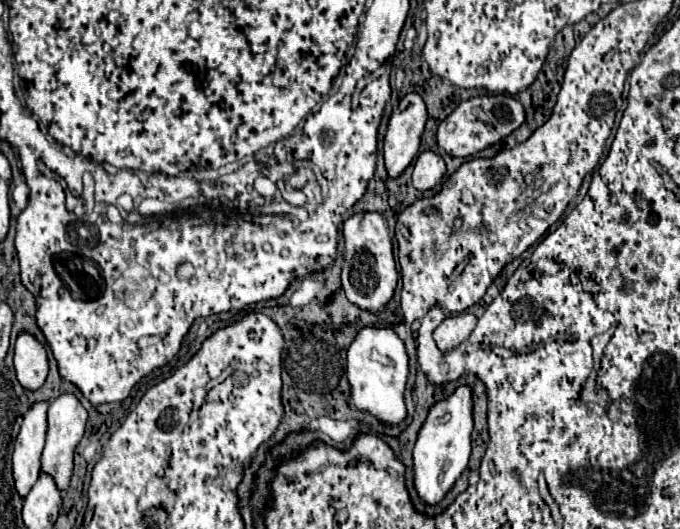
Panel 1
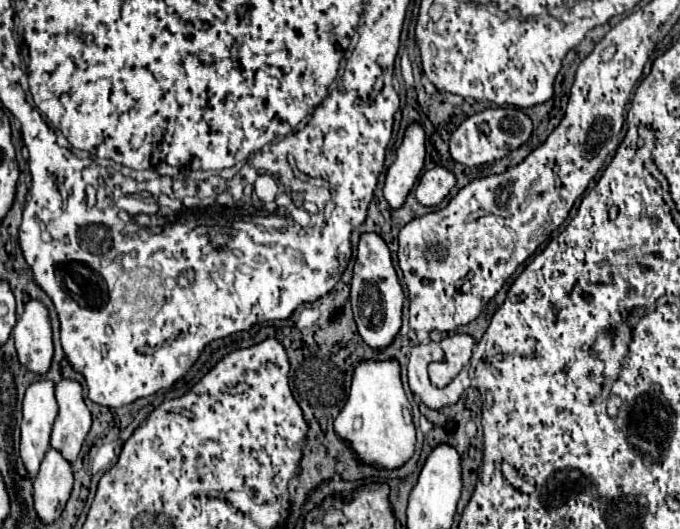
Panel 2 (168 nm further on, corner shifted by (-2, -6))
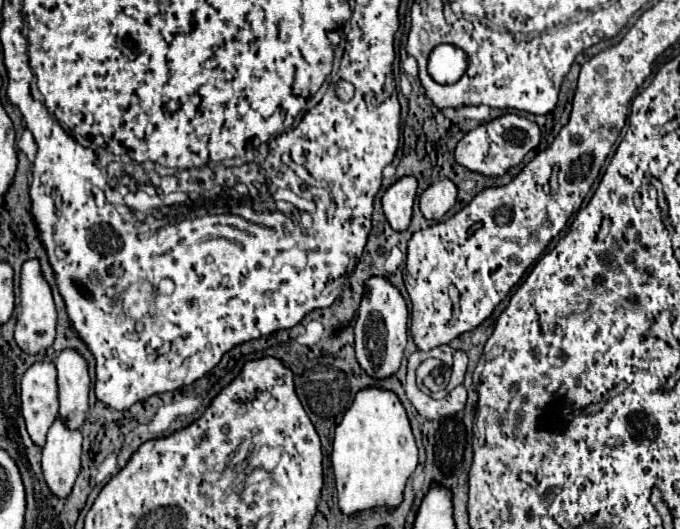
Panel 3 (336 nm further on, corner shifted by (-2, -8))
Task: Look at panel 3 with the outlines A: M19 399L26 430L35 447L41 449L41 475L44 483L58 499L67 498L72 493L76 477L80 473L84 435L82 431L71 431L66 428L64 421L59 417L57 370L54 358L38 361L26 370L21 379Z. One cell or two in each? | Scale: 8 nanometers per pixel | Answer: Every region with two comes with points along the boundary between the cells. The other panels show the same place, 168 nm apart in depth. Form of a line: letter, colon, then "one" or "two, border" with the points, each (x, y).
A: two, border (59, 417), (49, 426), (41, 449)

